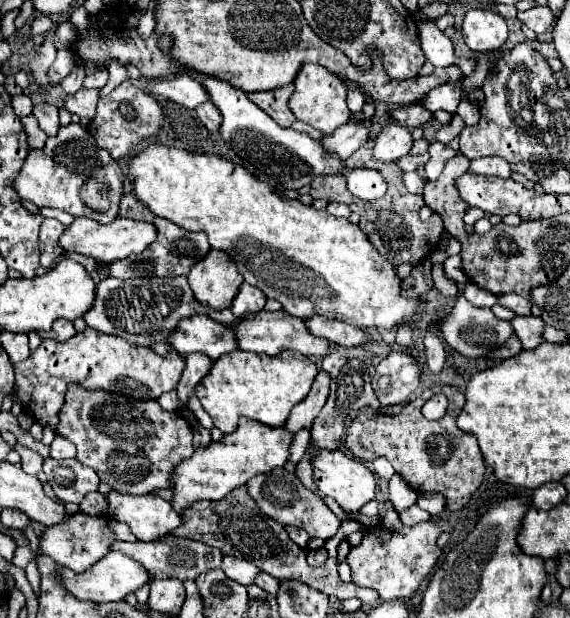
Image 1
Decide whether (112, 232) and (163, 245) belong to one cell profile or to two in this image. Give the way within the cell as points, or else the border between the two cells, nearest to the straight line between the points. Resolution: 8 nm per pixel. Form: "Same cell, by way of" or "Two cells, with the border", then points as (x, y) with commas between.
Two cells, with the border (108, 264), (113, 263), (113, 261), (126, 259), (132, 254), (143, 253), (157, 238), (156, 229), (152, 223), (132, 220), (131, 217), (118, 216)

